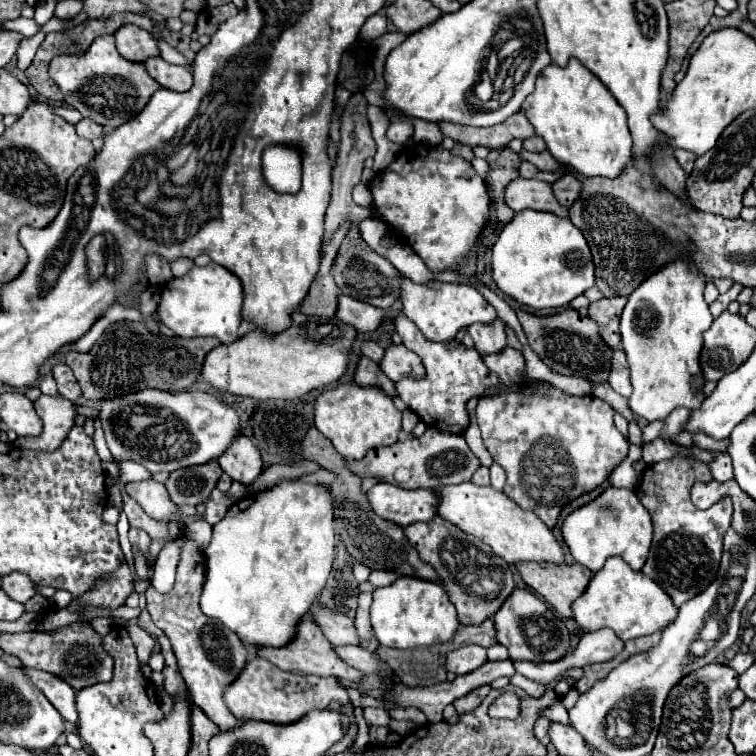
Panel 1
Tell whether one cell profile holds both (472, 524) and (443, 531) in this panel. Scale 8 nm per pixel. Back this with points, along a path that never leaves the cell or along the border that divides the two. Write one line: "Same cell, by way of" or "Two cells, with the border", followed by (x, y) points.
Two cells, with the border (437, 515), (442, 516), (451, 524), (456, 524), (463, 532), (476, 536), (485, 544), (488, 544), (497, 556), (503, 558), (510, 565)

